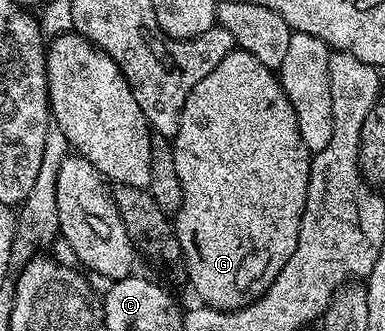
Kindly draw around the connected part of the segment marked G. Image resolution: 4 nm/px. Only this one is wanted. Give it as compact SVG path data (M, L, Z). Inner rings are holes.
M241 50L229 52L205 78L200 78L196 86L192 86L192 94L184 102L184 110L180 118L178 133L172 137L174 145L174 161L176 174L180 178L182 187L182 205L178 207L172 223L174 233L180 242L182 251L181 263L186 264L186 276L199 296L201 303L207 308L216 308L220 312L233 312L235 308L242 308L251 300L258 299L263 292L272 286L276 274L284 270L284 262L292 258L296 250L296 242L300 234L300 222L304 214L304 206L308 198L308 178L310 177L310 161L312 154L304 146L304 138L300 138L300 126L296 126L296 110L292 110L292 102L288 102L288 94L284 94L282 81L276 75L275 69L264 66L260 58Z

